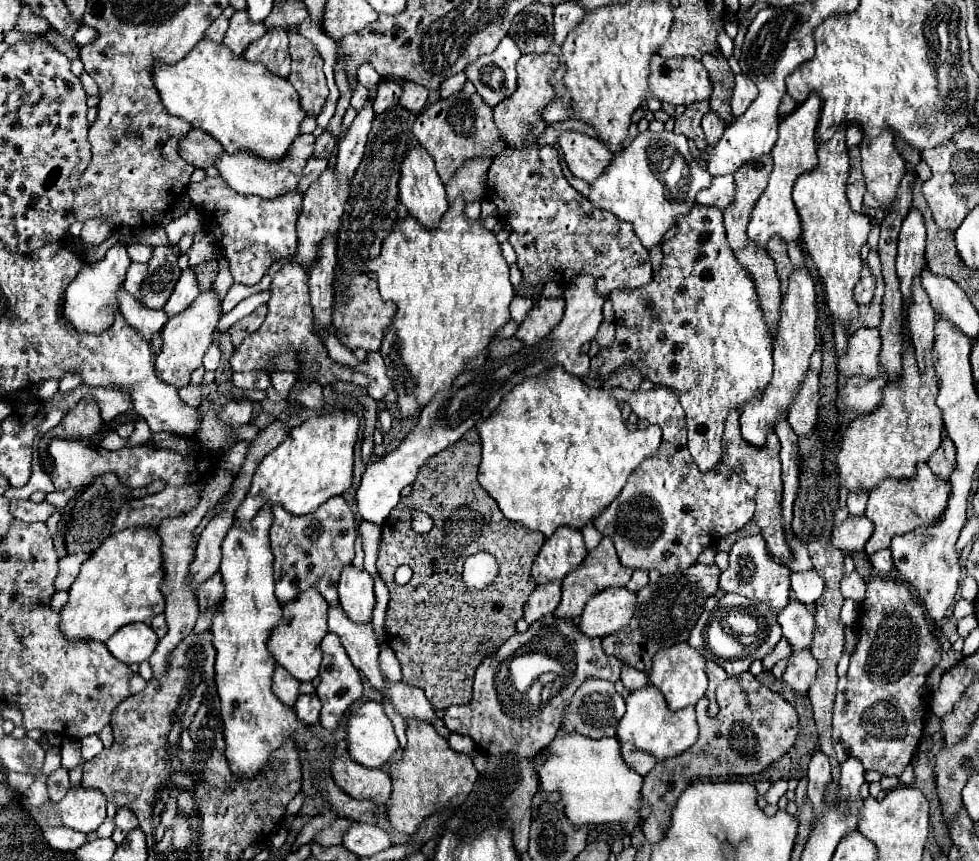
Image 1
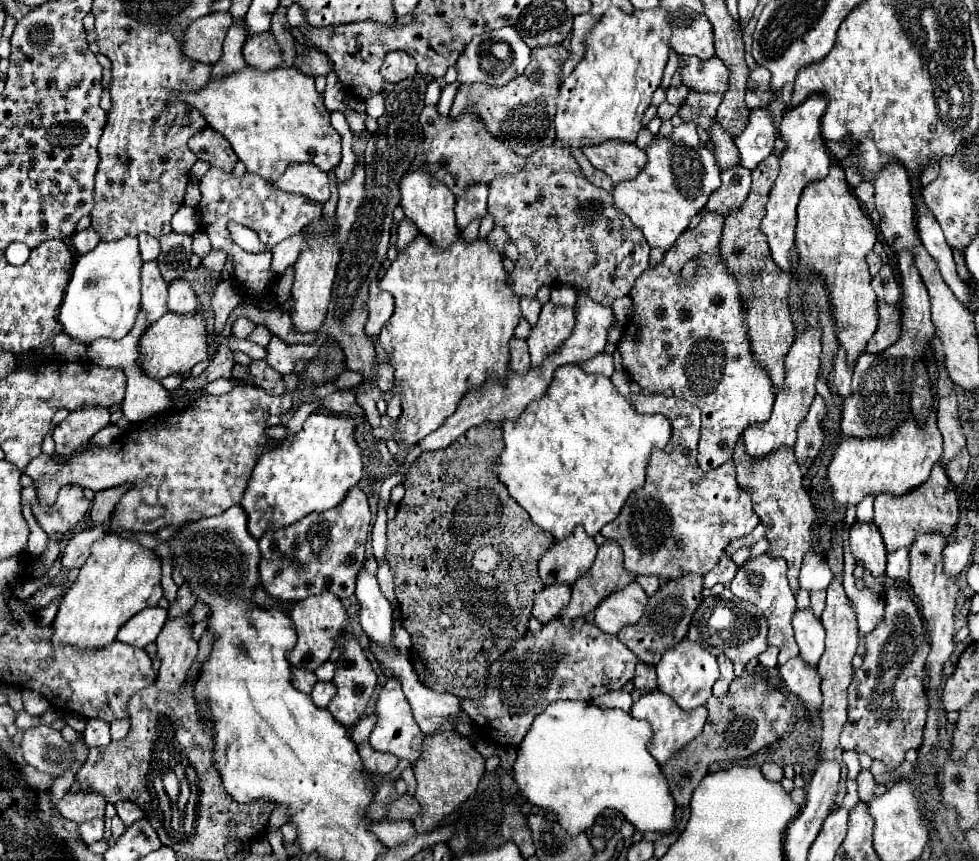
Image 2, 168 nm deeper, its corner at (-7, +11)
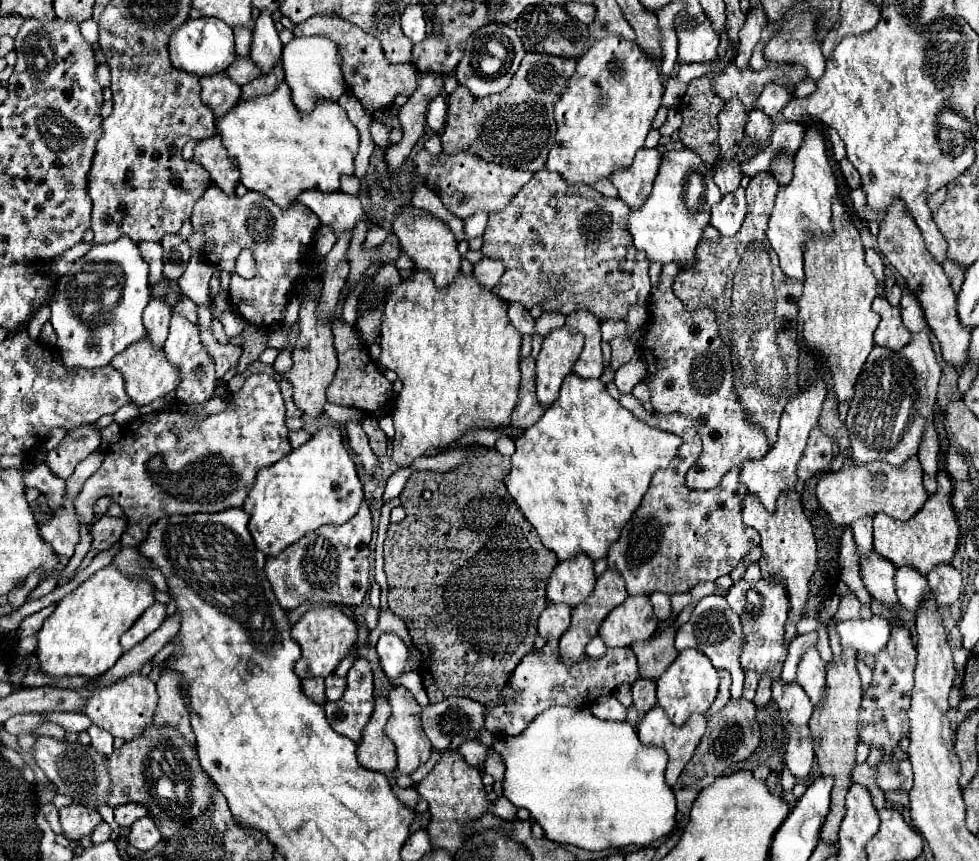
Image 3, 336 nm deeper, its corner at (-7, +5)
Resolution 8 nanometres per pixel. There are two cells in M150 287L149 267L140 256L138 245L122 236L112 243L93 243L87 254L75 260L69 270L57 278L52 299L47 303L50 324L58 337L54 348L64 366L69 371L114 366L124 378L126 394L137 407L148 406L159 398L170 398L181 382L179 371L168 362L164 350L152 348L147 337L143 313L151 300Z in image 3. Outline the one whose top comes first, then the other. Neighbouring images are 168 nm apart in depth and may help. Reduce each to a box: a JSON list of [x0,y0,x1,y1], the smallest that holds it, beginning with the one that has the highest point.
[[49,236,151,371],[111,337,181,407]]

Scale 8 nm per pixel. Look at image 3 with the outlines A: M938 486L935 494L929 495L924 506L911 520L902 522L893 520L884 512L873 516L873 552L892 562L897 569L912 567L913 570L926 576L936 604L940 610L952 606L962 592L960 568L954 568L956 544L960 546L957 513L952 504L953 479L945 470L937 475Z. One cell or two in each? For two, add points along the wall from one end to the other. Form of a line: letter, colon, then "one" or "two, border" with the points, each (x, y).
A: two, border (953, 564), (939, 563), (925, 575)

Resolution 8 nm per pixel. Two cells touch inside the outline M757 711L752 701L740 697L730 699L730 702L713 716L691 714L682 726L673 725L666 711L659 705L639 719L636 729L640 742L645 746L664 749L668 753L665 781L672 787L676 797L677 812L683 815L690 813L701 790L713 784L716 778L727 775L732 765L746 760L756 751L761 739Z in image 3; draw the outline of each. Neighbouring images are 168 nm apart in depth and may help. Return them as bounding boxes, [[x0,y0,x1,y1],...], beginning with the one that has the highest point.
[[672,697,761,815],[637,705,707,787]]

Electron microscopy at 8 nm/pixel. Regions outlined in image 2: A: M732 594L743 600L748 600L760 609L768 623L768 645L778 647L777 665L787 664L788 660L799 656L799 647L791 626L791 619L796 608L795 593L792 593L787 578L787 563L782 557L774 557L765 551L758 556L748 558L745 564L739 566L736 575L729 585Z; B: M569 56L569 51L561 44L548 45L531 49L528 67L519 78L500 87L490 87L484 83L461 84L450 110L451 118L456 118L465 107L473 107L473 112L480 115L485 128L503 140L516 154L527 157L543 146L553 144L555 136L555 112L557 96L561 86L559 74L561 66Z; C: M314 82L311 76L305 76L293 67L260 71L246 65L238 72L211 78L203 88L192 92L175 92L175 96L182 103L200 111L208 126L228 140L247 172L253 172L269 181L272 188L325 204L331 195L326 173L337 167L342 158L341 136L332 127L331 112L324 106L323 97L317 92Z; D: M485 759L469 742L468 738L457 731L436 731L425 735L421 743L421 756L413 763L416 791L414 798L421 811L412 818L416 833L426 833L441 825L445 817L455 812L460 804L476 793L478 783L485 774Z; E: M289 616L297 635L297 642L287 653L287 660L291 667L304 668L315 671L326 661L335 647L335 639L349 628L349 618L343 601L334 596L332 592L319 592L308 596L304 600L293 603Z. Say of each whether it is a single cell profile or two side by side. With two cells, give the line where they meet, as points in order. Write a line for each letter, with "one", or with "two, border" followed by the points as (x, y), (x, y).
A: one
B: one
C: two, border (325, 173), (313, 163), (293, 162), (276, 179), (269, 181)
D: one
E: one

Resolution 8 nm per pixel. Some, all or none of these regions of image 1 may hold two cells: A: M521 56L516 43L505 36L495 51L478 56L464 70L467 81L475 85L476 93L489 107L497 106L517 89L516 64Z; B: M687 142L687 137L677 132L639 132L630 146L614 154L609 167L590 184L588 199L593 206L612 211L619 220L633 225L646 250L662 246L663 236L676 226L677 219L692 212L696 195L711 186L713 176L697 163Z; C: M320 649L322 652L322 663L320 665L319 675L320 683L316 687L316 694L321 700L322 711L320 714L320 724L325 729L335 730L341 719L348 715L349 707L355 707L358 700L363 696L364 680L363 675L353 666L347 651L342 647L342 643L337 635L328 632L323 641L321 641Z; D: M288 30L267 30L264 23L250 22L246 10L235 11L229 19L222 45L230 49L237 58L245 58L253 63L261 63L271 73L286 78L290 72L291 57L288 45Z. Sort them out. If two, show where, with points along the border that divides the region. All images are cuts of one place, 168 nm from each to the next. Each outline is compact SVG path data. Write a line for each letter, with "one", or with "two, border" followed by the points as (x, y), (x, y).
A: one
B: one
C: one
D: two, border (267, 32), (257, 38), (244, 51), (243, 57)

